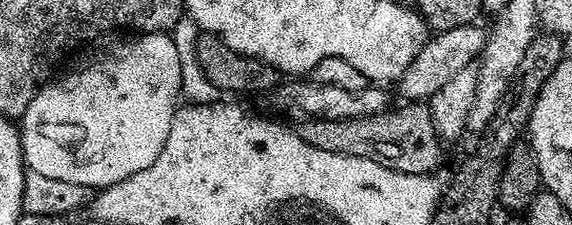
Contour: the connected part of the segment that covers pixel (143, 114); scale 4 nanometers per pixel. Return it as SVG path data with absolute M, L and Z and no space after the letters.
M142 32L135 34L112 34L99 42L93 43L89 52L79 53L80 61L65 76L57 75L49 79L43 88L34 94L34 102L30 102L19 121L20 144L24 147L24 162L27 171L37 171L46 178L62 179L65 182L81 184L89 190L99 190L114 182L122 182L130 178L130 174L138 174L138 170L146 170L162 154L162 146L166 146L166 138L170 134L170 122L174 118L180 96L180 83L184 80L184 68L180 65L180 48L171 40L168 32Z

